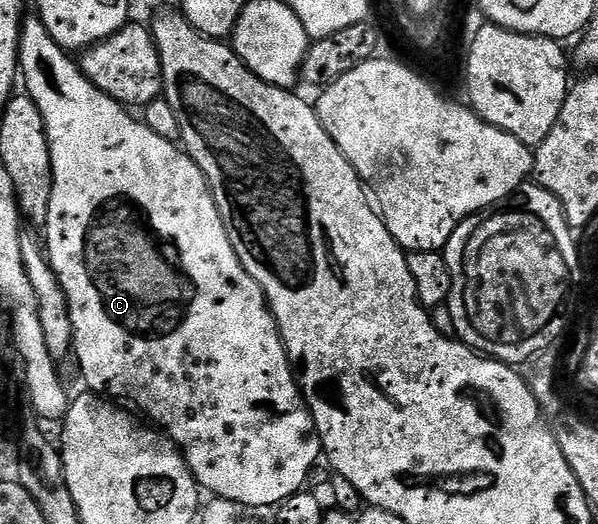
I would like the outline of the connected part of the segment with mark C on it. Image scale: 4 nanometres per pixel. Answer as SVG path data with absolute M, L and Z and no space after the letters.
M28 16L23 19L20 28L18 74L22 79L22 86L24 82L23 89L34 100L34 104L38 104L38 112L42 112L42 120L46 124L52 165L46 253L48 263L60 281L60 287L68 301L72 348L74 358L80 361L80 374L88 385L85 387L93 394L107 396L117 403L127 404L133 411L143 415L149 423L163 428L172 439L172 443L184 455L190 472L196 477L196 483L207 493L209 490L209 495L235 502L240 508L279 507L280 503L285 502L290 496L305 489L307 482L304 481L311 476L316 461L321 461L322 458L320 437L312 413L304 403L304 395L300 393L298 379L288 361L288 353L284 351L284 341L280 338L280 330L276 327L276 320L268 308L268 299L265 298L262 288L248 275L246 268L242 268L226 236L222 216L214 204L214 196L210 192L208 181L204 179L204 173L177 143L158 136L158 132L151 130L147 122L137 115L136 119L131 109L125 108L109 94L98 89L84 75L77 59L69 51L63 50L54 40L54 36L50 36L50 32L46 32L39 17Z

